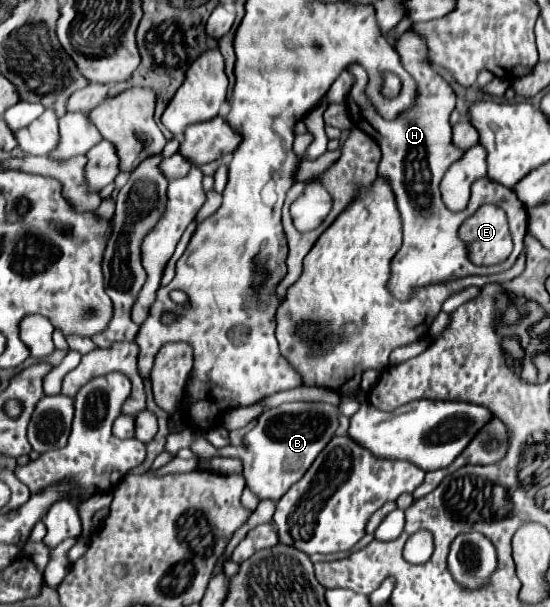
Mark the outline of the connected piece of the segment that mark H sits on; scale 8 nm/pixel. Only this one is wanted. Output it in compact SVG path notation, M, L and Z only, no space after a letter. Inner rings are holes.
M409 28L397 42L395 50L401 58L403 68L415 78L417 82L417 96L415 96L415 108L405 110L393 120L385 120L377 114L377 110L367 102L365 98L366 85L368 83L368 74L358 63L352 63L349 66L349 72L353 74L355 82L347 94L347 108L353 118L353 124L361 130L365 130L373 140L377 140L383 158L379 162L379 176L389 178L397 208L403 220L403 246L391 260L391 276L387 282L387 290L391 296L399 302L407 302L413 298L413 292L431 286L431 284L443 284L451 282L455 278L463 278L469 274L495 274L503 272L513 266L517 260L521 248L523 248L523 238L527 234L527 210L519 202L513 190L491 182L489 178L479 178L473 184L471 200L465 210L453 212L449 210L443 200L441 200L441 190L439 182L445 176L447 168L451 166L453 160L457 160L463 150L457 150L451 142L451 124L449 116L455 108L455 92L449 86L441 74L437 74L429 62L429 48L427 40L417 34L413 28ZM483 204L495 204L507 212L509 220L509 230L513 236L513 252L507 260L495 264L495 266L475 266L469 256L465 244L457 238L459 226L473 216Z

